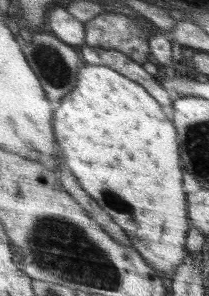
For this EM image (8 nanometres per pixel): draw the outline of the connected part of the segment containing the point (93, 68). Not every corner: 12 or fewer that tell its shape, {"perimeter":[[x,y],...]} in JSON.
{"perimeter":[[88,63],[57,110],[85,190],[159,275],[184,264],[177,126]]}

